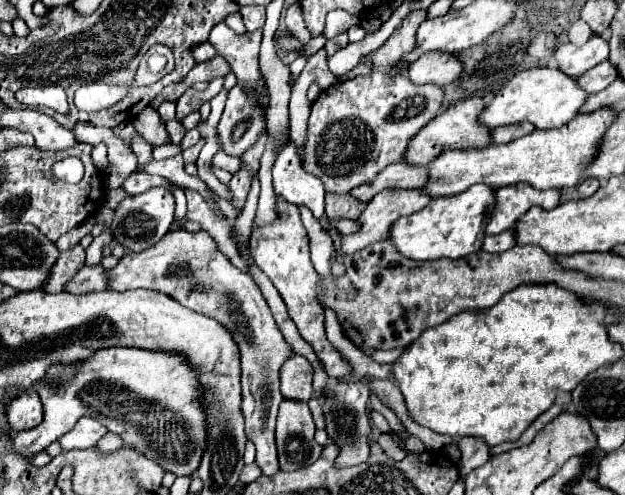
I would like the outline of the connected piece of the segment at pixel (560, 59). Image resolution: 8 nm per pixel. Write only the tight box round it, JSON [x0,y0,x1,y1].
[555,36,609,80]

